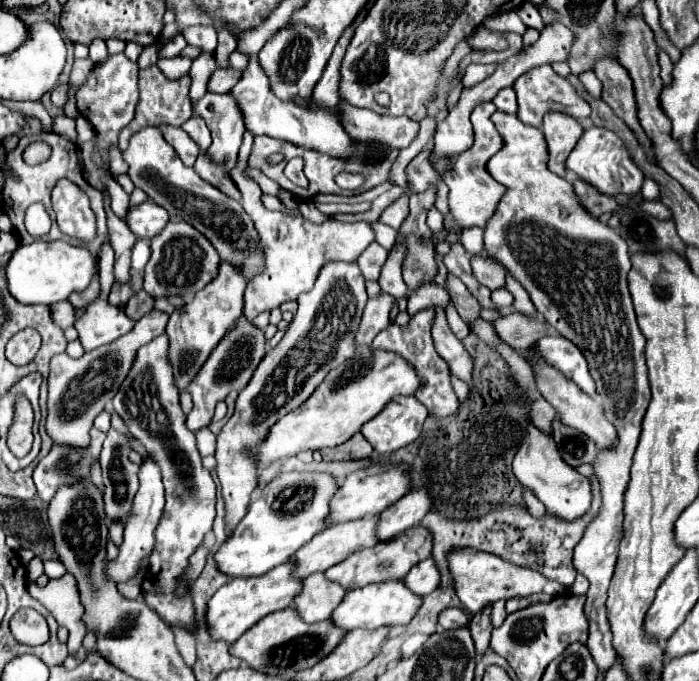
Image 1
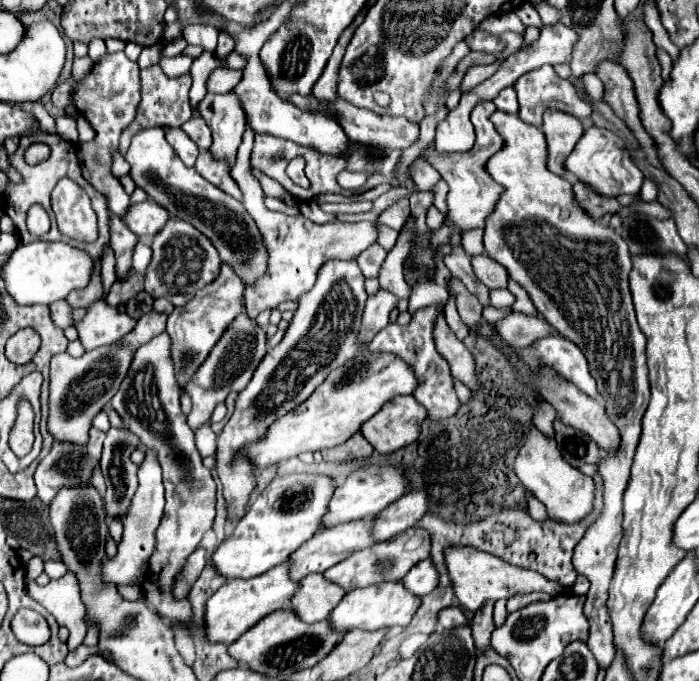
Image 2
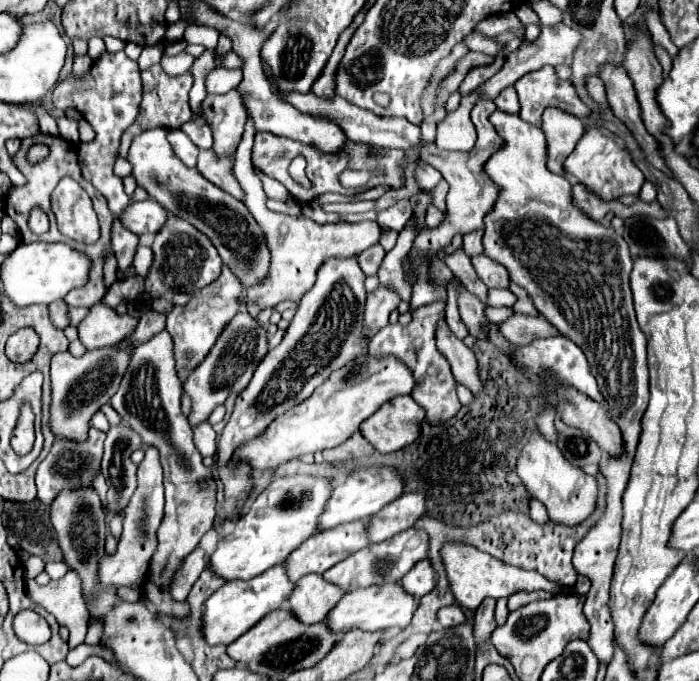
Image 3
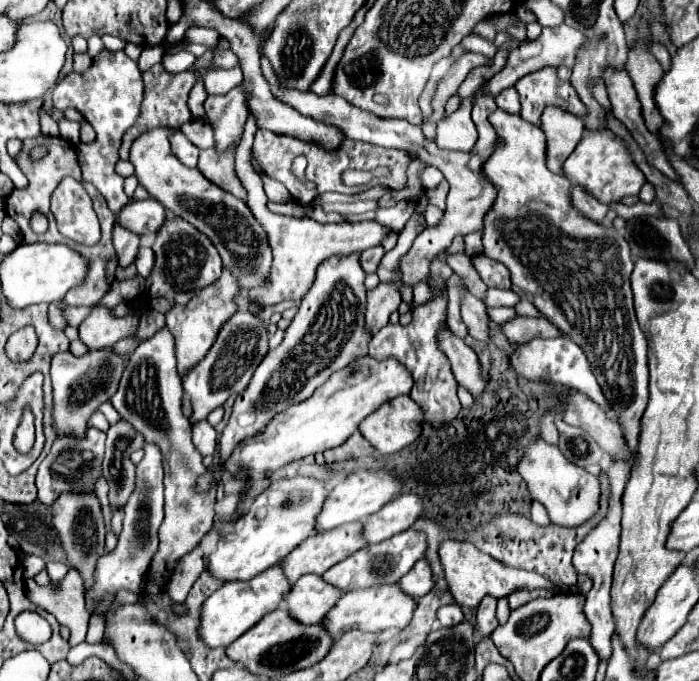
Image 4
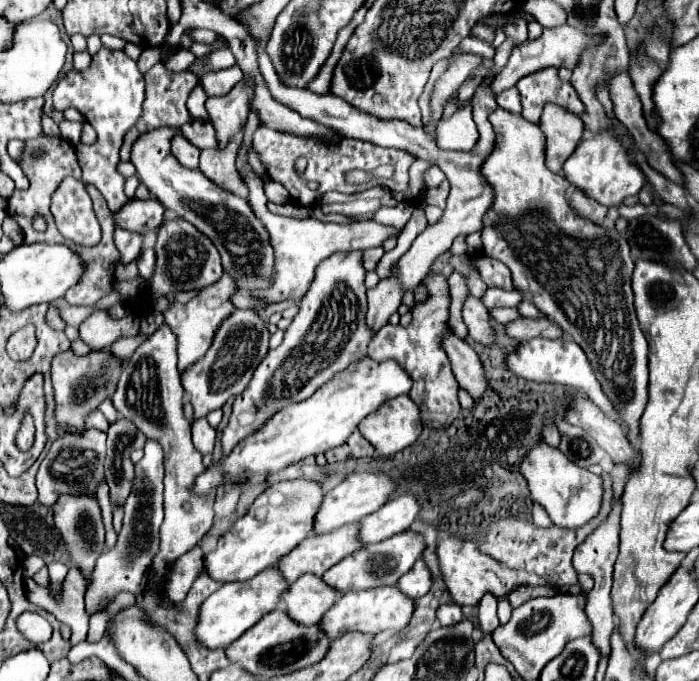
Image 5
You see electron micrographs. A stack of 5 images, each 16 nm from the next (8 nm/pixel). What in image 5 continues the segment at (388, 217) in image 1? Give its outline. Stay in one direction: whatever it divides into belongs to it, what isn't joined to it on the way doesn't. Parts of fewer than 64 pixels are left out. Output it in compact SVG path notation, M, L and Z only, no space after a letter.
M400 202L398 206L394 206L394 208L380 208L376 214L374 214L374 222L378 222L378 224L390 224L390 226L398 226L398 228L402 228L406 222L408 222L408 218L412 216L412 206L410 204L406 204L406 202Z

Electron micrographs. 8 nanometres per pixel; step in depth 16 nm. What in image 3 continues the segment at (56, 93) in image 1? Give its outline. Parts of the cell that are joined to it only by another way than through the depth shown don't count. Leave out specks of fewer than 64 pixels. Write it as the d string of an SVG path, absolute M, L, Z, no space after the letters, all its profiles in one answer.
M104 52L98 60L94 60L92 68L84 76L70 74L66 80L62 80L52 94L54 106L60 110L76 108L84 120L92 124L96 130L96 140L90 144L78 144L78 160L82 168L84 180L92 182L102 196L108 200L108 208L118 216L128 204L130 198L124 192L122 178L114 174L114 162L118 156L120 136L128 126L134 124L136 116L140 114L140 102L142 102L142 78L138 64L130 60L124 52Z

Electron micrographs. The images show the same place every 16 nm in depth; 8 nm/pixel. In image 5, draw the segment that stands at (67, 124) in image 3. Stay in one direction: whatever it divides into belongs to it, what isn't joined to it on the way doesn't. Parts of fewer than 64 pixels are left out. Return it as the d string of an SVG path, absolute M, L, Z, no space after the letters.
M62 120L60 122L60 132L62 132L62 138L68 140L70 144L80 144L80 136L82 136L82 124L80 122L68 122L68 120Z

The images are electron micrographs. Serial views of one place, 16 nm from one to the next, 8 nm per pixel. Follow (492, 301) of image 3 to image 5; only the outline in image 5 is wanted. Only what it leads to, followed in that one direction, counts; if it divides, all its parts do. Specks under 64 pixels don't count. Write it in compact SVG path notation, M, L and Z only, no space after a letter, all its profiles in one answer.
M488 288L486 294L482 296L482 304L492 310L492 308L516 308L520 302L524 300L524 292L522 290L496 290L496 288Z

